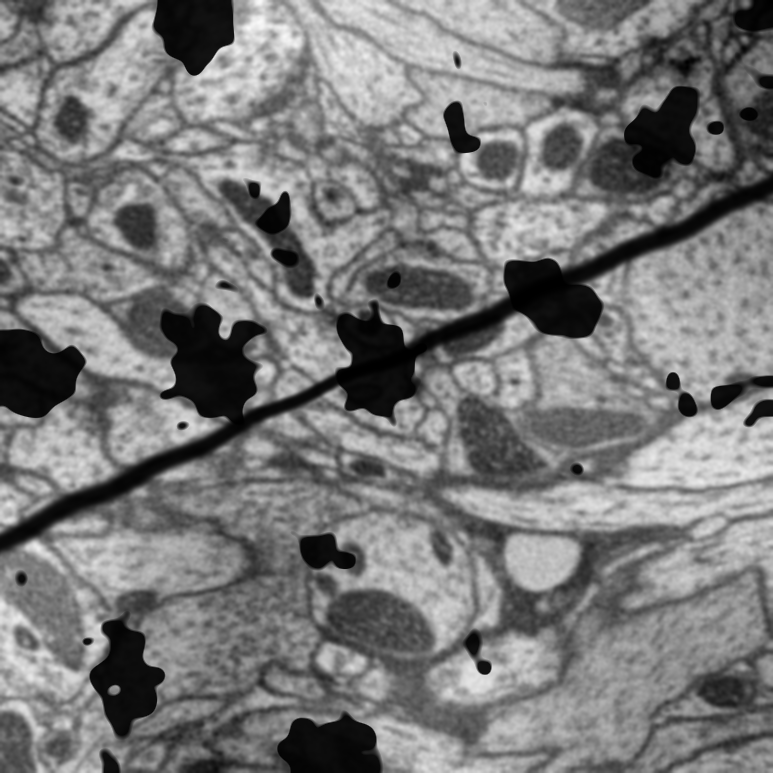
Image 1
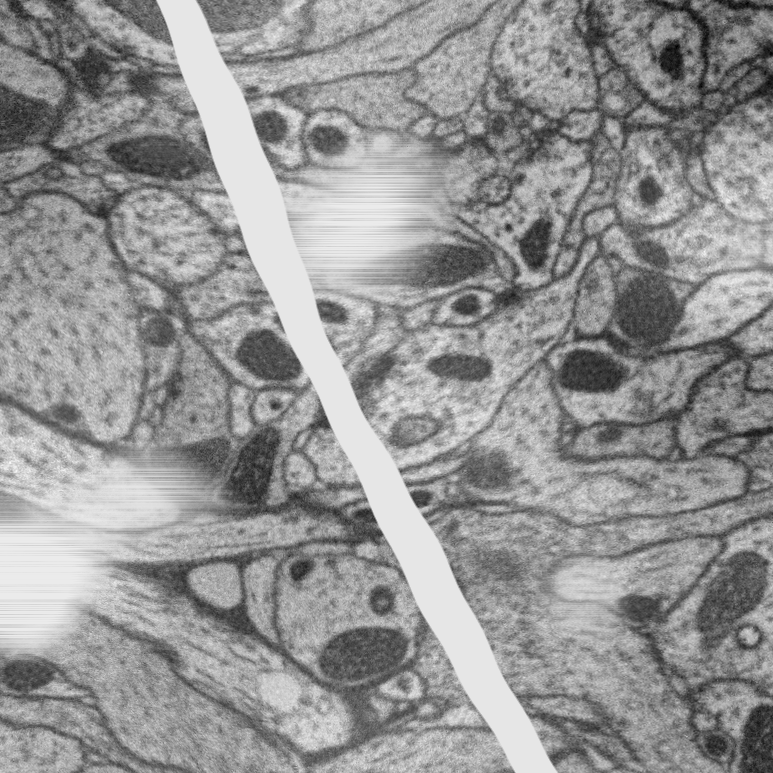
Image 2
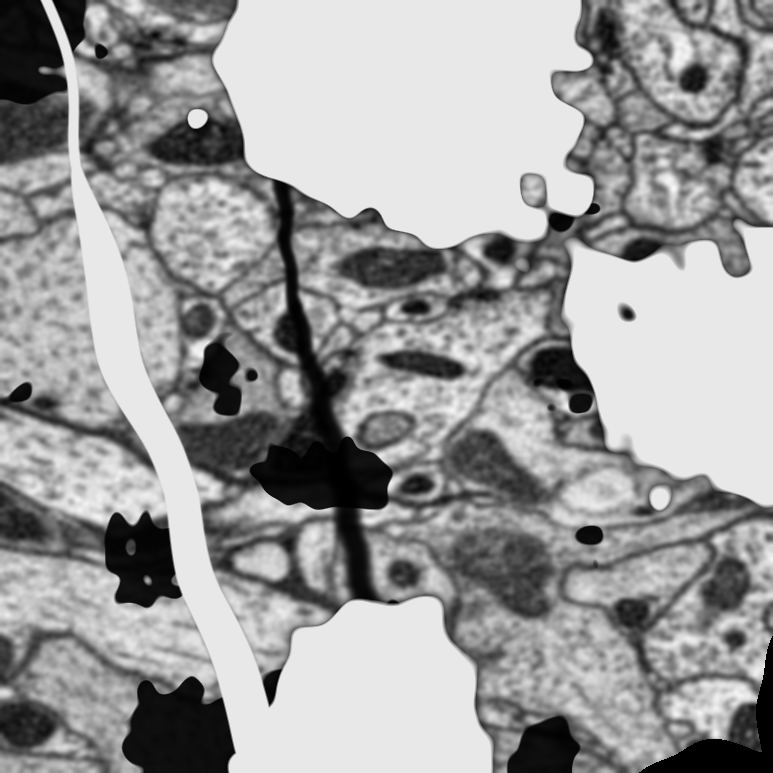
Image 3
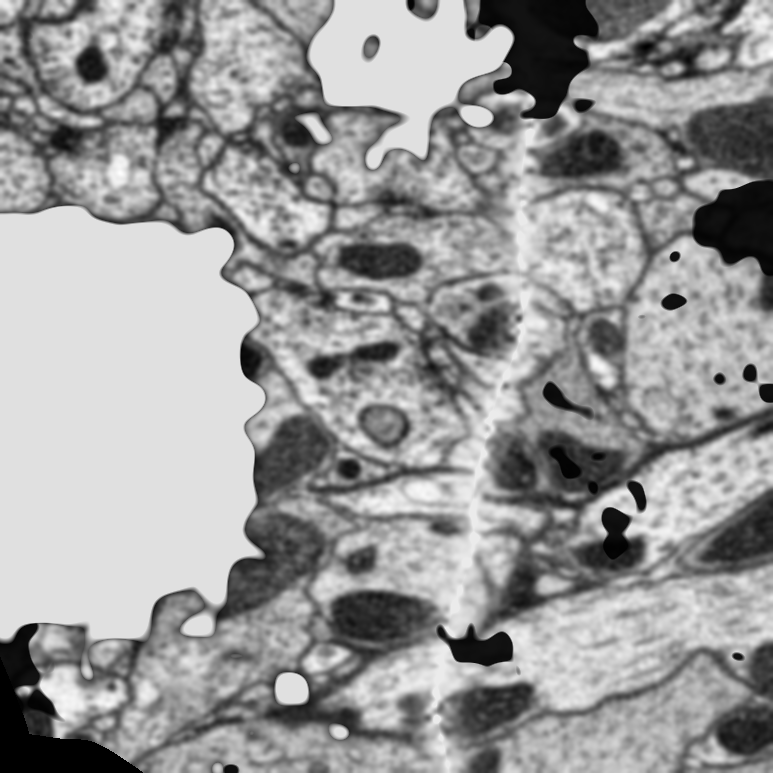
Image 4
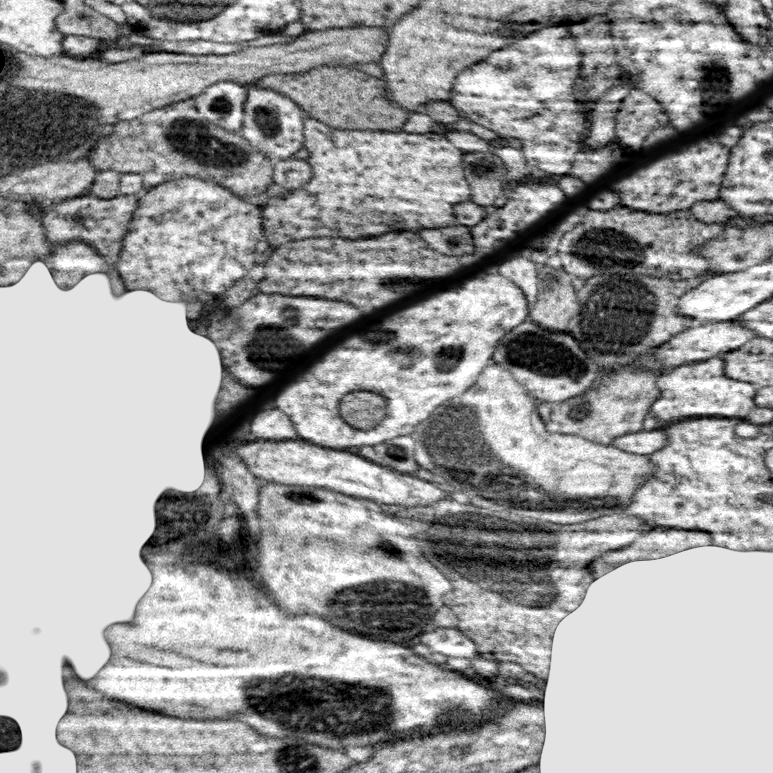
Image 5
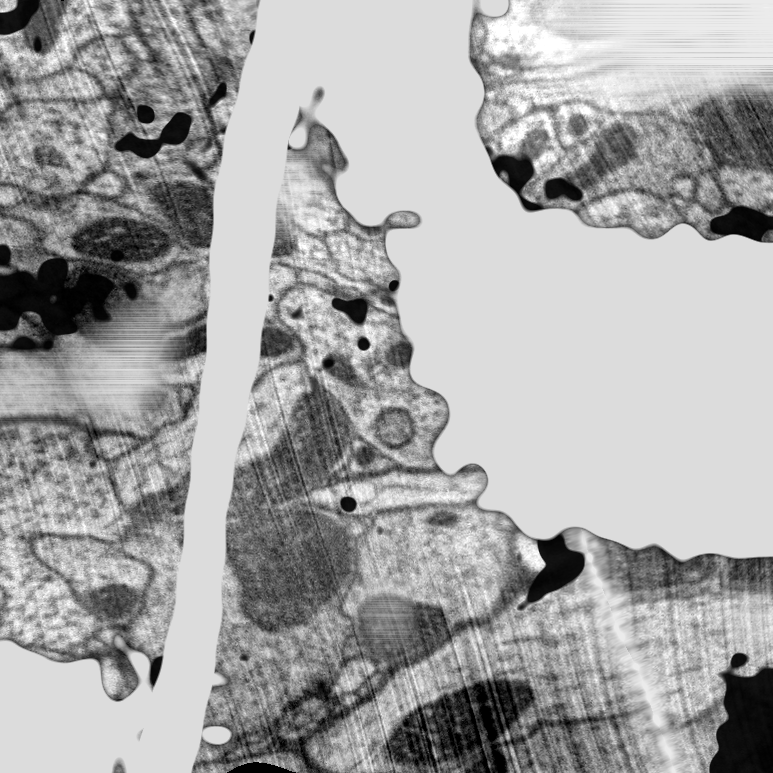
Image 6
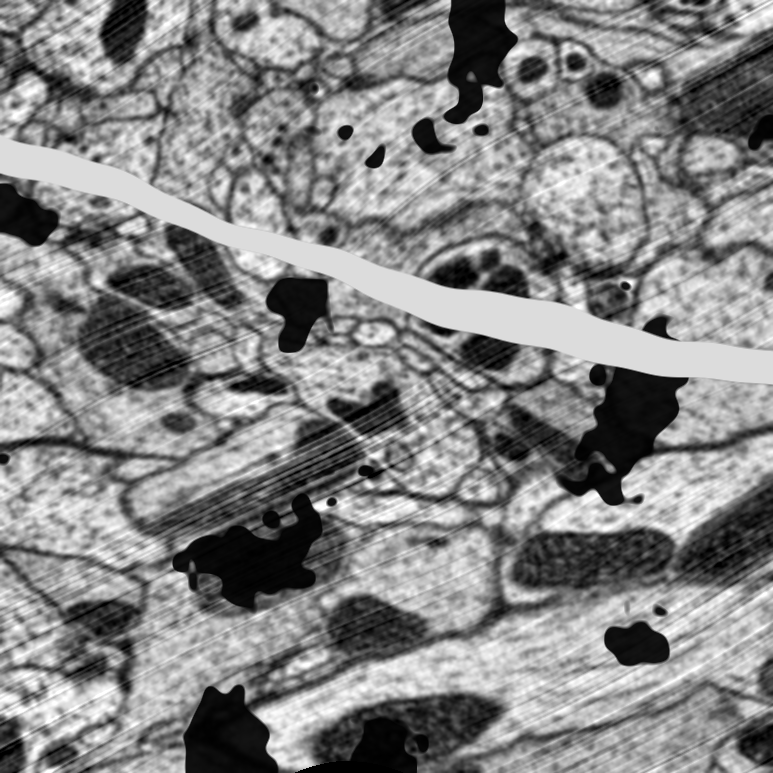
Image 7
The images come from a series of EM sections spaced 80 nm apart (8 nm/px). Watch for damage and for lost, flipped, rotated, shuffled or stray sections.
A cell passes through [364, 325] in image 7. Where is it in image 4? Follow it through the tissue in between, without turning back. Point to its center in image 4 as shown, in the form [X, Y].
[364, 302]

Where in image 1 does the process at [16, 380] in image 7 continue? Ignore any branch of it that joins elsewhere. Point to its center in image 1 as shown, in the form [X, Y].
[66, 446]

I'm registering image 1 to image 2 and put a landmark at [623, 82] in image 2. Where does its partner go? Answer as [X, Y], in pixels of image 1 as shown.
[136, 114]

